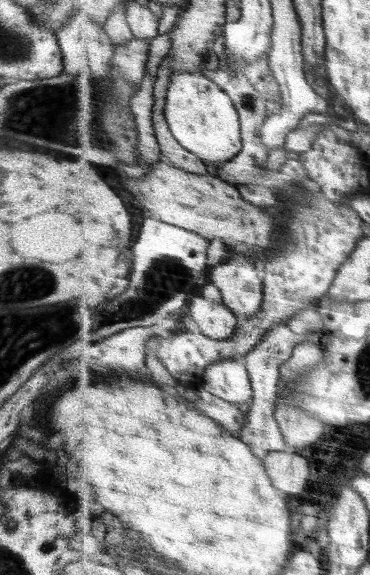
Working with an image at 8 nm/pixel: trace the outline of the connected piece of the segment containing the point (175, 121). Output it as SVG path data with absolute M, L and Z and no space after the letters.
M203 71L173 74L167 91L165 115L181 145L204 160L228 162L244 149L240 111L228 92Z

